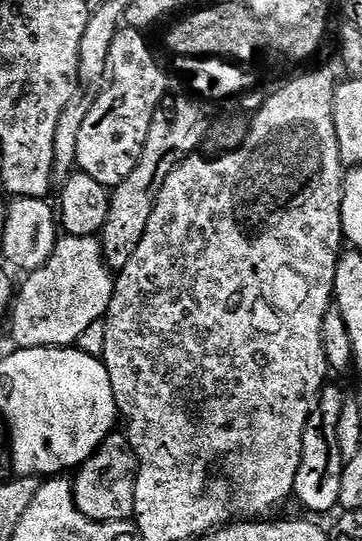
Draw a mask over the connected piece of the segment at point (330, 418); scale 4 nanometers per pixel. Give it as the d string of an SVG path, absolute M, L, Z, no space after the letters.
M332 385L322 390L311 417L307 421L307 429L303 433L303 453L299 473L295 477L293 495L309 511L329 511L341 501L341 472L343 460L340 455L338 432L339 415L343 395Z

